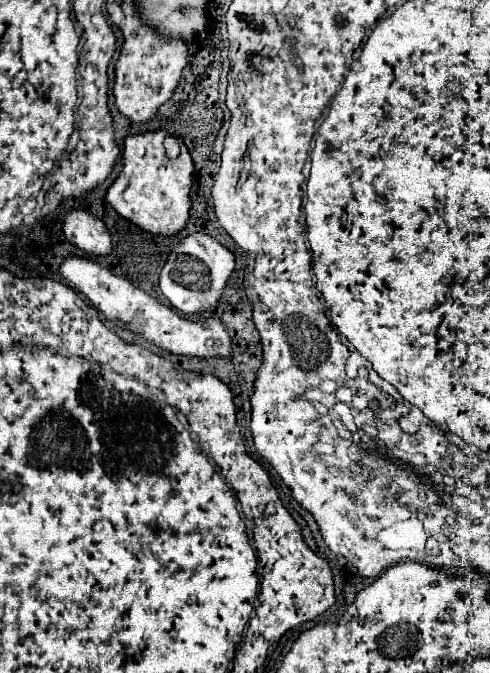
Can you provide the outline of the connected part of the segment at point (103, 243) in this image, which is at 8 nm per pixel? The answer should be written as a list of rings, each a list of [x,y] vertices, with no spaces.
[[[70,209],[62,217],[62,233],[72,245],[84,249],[86,253],[108,255],[112,249],[106,225],[88,209]]]

